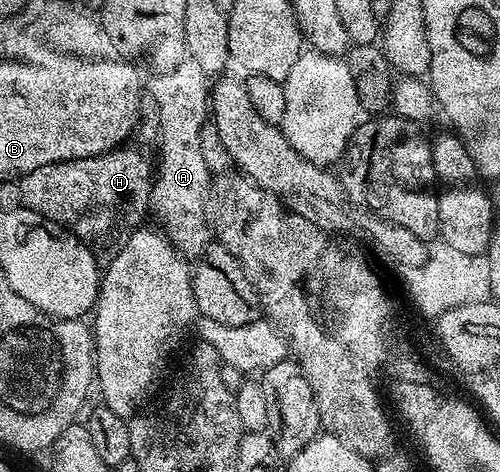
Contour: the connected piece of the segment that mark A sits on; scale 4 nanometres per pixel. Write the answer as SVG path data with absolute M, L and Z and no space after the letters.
M193 60L181 62L176 68L163 70L153 75L154 83L149 83L148 94L158 105L158 130L162 133L162 160L156 166L156 177L150 187L150 210L159 218L161 229L165 230L175 246L187 256L201 255L212 242L212 222L206 219L206 198L210 194L210 166L202 151L202 129L208 126L212 114L212 82Z

